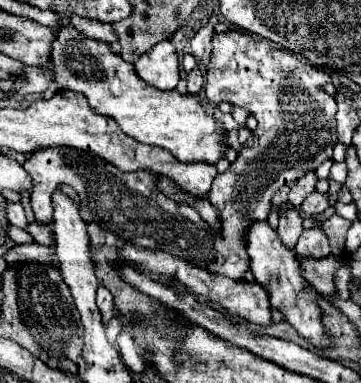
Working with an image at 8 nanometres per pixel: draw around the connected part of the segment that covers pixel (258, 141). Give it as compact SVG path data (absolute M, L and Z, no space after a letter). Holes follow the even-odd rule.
M228 30L224 34L214 34L212 38L214 50L210 54L210 62L206 66L206 86L204 92L210 101L216 100L217 105L228 102L246 108L256 120L258 126L252 132L246 146L240 148L236 162L228 166L224 174L218 174L214 178L212 190L208 192L210 204L216 208L220 230L214 232L198 214L198 210L186 202L174 202L170 200L158 186L156 186L156 174L150 170L136 170L136 172L122 172L114 168L110 162L92 156L82 150L74 148L46 148L42 152L36 152L24 162L24 170L32 178L32 208L36 222L42 226L50 224L52 218L52 192L66 184L78 192L78 200L90 208L90 212L96 214L96 222L100 228L114 232L120 240L132 242L142 248L158 248L164 252L170 252L172 256L184 258L190 264L196 264L200 268L206 268L214 274L224 274L230 278L242 278L248 270L248 254L246 254L246 234L252 224L264 222L270 214L272 202L270 198L278 188L296 178L304 176L310 170L316 170L318 164L332 158L332 150L336 144L336 100L326 94L320 86L330 82L330 76L310 64L300 62L298 58L270 48L268 40L262 40L252 34L242 34L238 30ZM206 230L212 236L212 242L206 242Z

